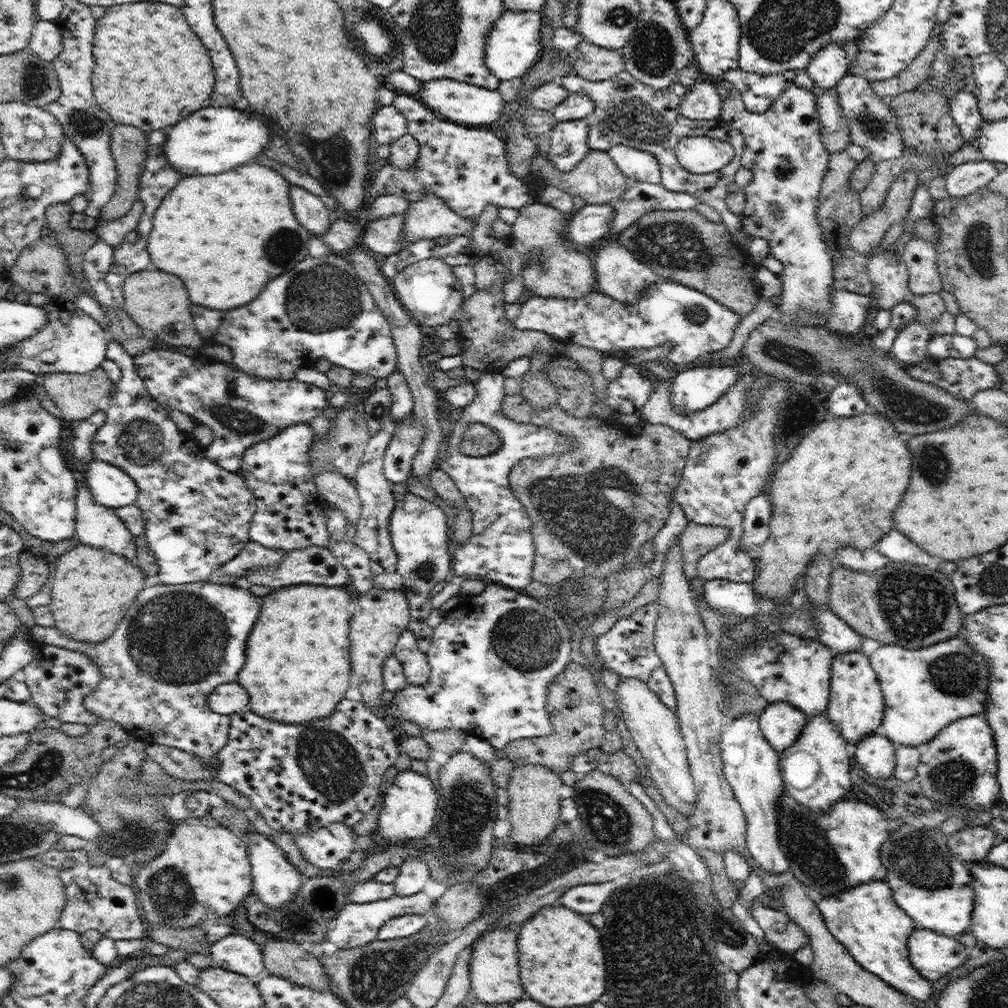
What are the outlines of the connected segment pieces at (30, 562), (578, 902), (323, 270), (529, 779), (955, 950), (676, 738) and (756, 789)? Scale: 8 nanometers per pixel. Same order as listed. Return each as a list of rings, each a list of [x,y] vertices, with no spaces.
[[[24,550],[19,556],[20,575],[15,588],[14,596],[19,599],[28,599],[34,596],[49,579],[48,563],[44,558]]]
[[[614,881],[576,885],[562,895],[562,904],[578,914],[590,916],[594,912],[600,912],[600,908],[606,904],[605,900],[616,888]]]
[[[333,252],[324,258],[306,255],[300,264],[296,264],[296,268],[270,280],[262,294],[242,308],[220,312],[212,308],[206,310],[204,306],[194,304],[192,316],[196,330],[204,340],[208,334],[208,340],[232,348],[232,364],[243,373],[258,379],[294,379],[296,371],[320,359],[326,359],[342,368],[350,368],[354,372],[370,374],[376,379],[387,378],[397,368],[397,351],[390,323],[376,307],[372,293],[366,289],[364,281],[360,280],[349,259]]]
[[[517,765],[508,784],[508,820],[511,821],[510,836],[517,844],[538,844],[546,840],[561,819],[561,800],[565,794],[559,773],[542,765]]]
[[[919,926],[907,945],[912,966],[928,980],[938,980],[962,966],[970,951],[959,940]]]
[[[621,678],[615,692],[621,708],[620,715],[646,761],[652,781],[666,804],[678,812],[686,812],[686,818],[689,819],[696,806],[696,785],[688,767],[685,742],[675,709],[669,709],[640,679]]]
[[[745,712],[742,716],[734,717],[732,725],[720,737],[721,759],[723,762],[723,772],[728,780],[728,785],[733,789],[734,797],[740,802],[741,808],[746,816],[746,848],[753,856],[753,859],[766,871],[774,875],[789,870],[787,856],[780,850],[778,842],[778,799],[782,797],[784,780],[780,771],[779,752],[764,738],[759,727],[759,717],[751,712]]]

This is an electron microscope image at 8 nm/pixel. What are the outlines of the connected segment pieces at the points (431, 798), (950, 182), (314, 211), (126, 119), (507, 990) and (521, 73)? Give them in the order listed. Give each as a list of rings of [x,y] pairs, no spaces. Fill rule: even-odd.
[[[398,771],[390,787],[383,794],[384,802],[378,819],[378,830],[390,843],[428,837],[438,804],[438,794],[434,784],[420,773]]]
[[[962,157],[944,176],[945,185],[949,196],[969,196],[982,190],[998,173],[998,169],[988,160],[971,161]]]
[[[292,186],[290,198],[298,222],[312,235],[325,236],[333,221],[331,211],[324,207],[320,197],[300,186]]]
[[[135,2],[108,7],[104,16],[96,21],[93,52],[96,68],[92,74],[92,88],[96,102],[120,124],[132,124],[146,132],[168,128],[210,104],[214,90],[210,56],[200,38],[186,24],[183,10],[177,6],[164,2]]]
[[[514,926],[510,928],[493,928],[485,931],[470,946],[472,948],[470,965],[471,990],[476,998],[486,1004],[502,1004],[502,1002],[516,1002],[522,998],[524,990],[520,984],[518,972],[518,948],[516,948],[516,934]]]
[[[505,8],[500,18],[493,24],[487,44],[485,44],[485,63],[490,74],[501,81],[527,76],[543,52],[542,23],[542,11],[532,12]]]

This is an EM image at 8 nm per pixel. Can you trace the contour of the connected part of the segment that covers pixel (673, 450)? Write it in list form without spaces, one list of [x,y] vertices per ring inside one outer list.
[[[521,393],[518,394],[505,394],[502,403],[502,412],[504,416],[509,419],[515,420],[519,423],[534,424],[534,426],[548,428],[558,432],[558,436],[566,436],[570,443],[573,444],[571,450],[567,452],[561,452],[560,454],[554,454],[550,456],[532,455],[527,456],[522,461],[516,463],[509,472],[509,486],[511,491],[516,495],[516,498],[524,505],[526,512],[531,520],[531,534],[533,537],[533,543],[535,546],[535,559],[533,562],[533,574],[532,579],[538,582],[549,585],[550,587],[558,584],[562,584],[565,580],[570,580],[574,577],[580,579],[584,576],[594,576],[598,579],[605,580],[610,574],[620,571],[622,566],[632,566],[635,562],[641,558],[641,550],[645,542],[650,542],[658,534],[658,531],[664,526],[667,518],[670,514],[671,495],[674,489],[678,486],[680,479],[683,478],[683,468],[685,467],[689,450],[692,447],[692,443],[689,439],[686,439],[680,432],[668,428],[668,426],[652,425],[649,422],[641,420],[636,425],[624,425],[618,421],[614,424],[602,424],[596,418],[576,418],[562,407],[555,403],[552,406],[548,406],[545,409],[534,408]]]

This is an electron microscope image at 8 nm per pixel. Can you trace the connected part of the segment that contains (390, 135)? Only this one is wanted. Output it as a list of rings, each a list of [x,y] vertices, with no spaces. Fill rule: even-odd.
[[[393,104],[379,105],[371,118],[371,123],[371,138],[375,145],[390,145],[407,133],[405,116]]]

